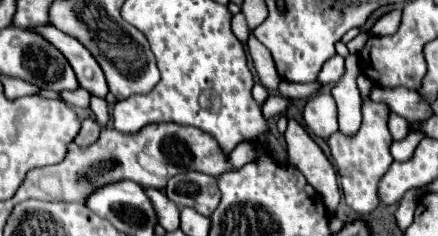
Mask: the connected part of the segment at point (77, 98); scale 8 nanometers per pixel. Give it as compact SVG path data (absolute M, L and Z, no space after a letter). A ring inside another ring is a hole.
M78 87L76 91L62 91L62 97L64 97L64 101L68 101L72 107L90 107L90 93L86 91L86 89L82 89L82 87Z

